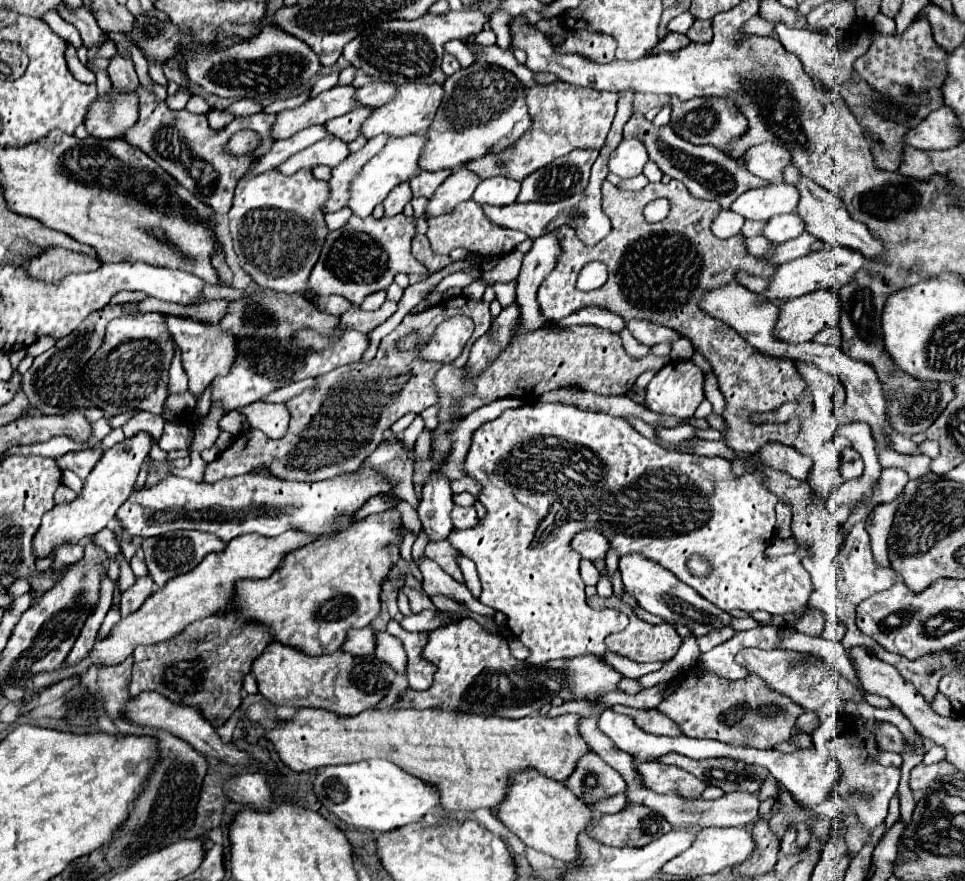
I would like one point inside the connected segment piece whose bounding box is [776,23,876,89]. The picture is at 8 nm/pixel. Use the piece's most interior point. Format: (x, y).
(824, 60)

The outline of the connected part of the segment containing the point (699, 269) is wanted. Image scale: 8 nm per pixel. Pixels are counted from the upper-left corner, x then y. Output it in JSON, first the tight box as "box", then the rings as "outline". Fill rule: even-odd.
{"box":[538,181,806,453],"outline":[[[604,181],[602,197],[604,197],[602,207],[604,207],[604,213],[612,221],[612,231],[598,245],[584,245],[576,237],[574,229],[570,229],[566,225],[562,227],[562,231],[558,231],[558,241],[560,241],[560,247],[562,247],[562,255],[558,257],[556,267],[548,273],[548,277],[544,279],[544,283],[538,289],[538,303],[540,303],[540,309],[542,309],[544,317],[558,321],[558,319],[582,309],[582,307],[600,305],[600,307],[620,315],[626,321],[628,319],[646,319],[646,321],[664,325],[668,329],[674,329],[682,337],[690,339],[694,349],[698,353],[702,353],[702,357],[706,357],[706,361],[710,361],[710,365],[712,365],[712,371],[714,371],[714,375],[718,379],[720,391],[722,391],[722,395],[726,399],[726,411],[722,413],[726,429],[722,431],[722,435],[724,435],[724,443],[732,451],[736,451],[736,453],[756,453],[766,443],[782,443],[782,445],[792,445],[794,447],[798,431],[800,431],[800,421],[798,421],[798,427],[756,427],[752,423],[750,415],[752,413],[772,413],[782,403],[800,399],[806,383],[798,375],[798,369],[790,363],[790,359],[782,361],[782,359],[770,357],[766,353],[760,353],[758,349],[752,349],[734,329],[730,329],[728,325],[724,325],[718,319],[708,317],[706,313],[702,313],[698,309],[700,295],[710,291],[710,289],[716,289],[720,285],[726,285],[728,281],[734,281],[732,273],[736,273],[738,269],[752,271],[752,275],[768,279],[770,273],[776,271],[776,267],[768,267],[768,263],[762,263],[758,257],[748,255],[744,245],[742,245],[742,235],[736,235],[736,237],[726,239],[726,241],[716,239],[710,233],[710,223],[716,217],[716,211],[720,211],[720,205],[714,203],[714,201],[704,201],[704,199],[694,197],[684,187],[684,183],[680,183],[680,181],[670,181],[668,185],[664,185],[664,183],[648,183],[638,193],[636,191],[616,189],[614,185]],[[660,197],[670,201],[670,215],[660,223],[646,223],[646,219],[642,215],[642,209],[650,201],[660,199]],[[588,261],[602,261],[602,263],[608,265],[608,283],[604,287],[596,289],[596,291],[580,293],[576,289],[576,277],[578,277],[578,271]]]}

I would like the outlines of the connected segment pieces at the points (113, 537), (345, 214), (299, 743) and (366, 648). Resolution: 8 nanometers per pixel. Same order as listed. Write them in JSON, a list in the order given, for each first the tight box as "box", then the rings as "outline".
[{"box":[90,529,122,555],"outline":[[[102,529],[100,533],[96,533],[90,539],[94,539],[98,543],[98,547],[102,547],[108,555],[120,555],[122,553],[122,549],[118,545],[118,535],[114,531],[110,531],[110,529]]]},{"box":[326,207,352,231],"outline":[[[344,207],[344,209],[336,211],[336,213],[328,213],[328,215],[326,215],[326,225],[328,225],[328,229],[330,229],[330,231],[336,231],[336,229],[344,227],[346,221],[350,219],[350,215],[352,215],[352,211],[350,211],[348,207]]]},{"box":[264,709,590,811],"outline":[[[300,709],[292,719],[278,723],[264,737],[274,743],[282,763],[292,771],[310,771],[326,765],[358,763],[362,759],[386,759],[402,767],[406,773],[420,777],[428,785],[440,789],[440,805],[446,811],[474,811],[480,807],[494,809],[506,795],[508,779],[514,771],[534,767],[544,777],[566,781],[578,759],[590,749],[578,733],[578,715],[542,717],[528,715],[524,719],[482,717],[472,713],[454,713],[440,709],[368,709],[356,717],[338,717],[324,709]]]},{"box":[342,627,376,655],"outline":[[[372,627],[364,629],[350,629],[346,641],[342,643],[342,651],[352,655],[370,655],[376,649],[376,637]]]}]

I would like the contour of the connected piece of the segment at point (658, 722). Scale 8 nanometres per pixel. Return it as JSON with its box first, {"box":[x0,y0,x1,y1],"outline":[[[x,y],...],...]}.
{"box":[611,705,680,735],"outline":[[[614,705],[611,709],[616,713],[632,717],[636,725],[644,731],[648,731],[648,733],[654,733],[654,735],[680,735],[678,725],[672,719],[668,719],[666,715],[662,715],[657,709],[640,710],[623,705]]]}

